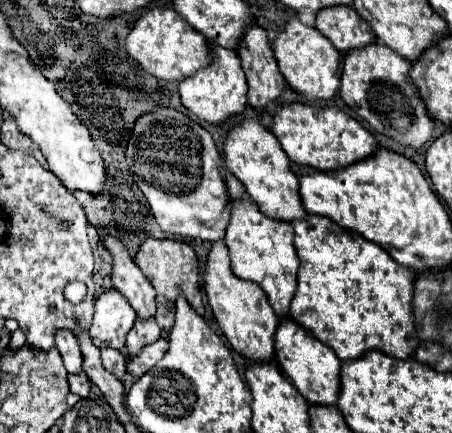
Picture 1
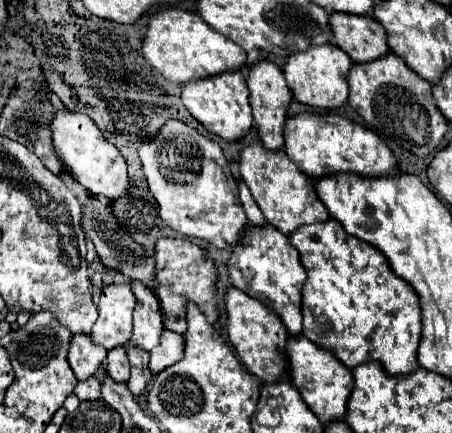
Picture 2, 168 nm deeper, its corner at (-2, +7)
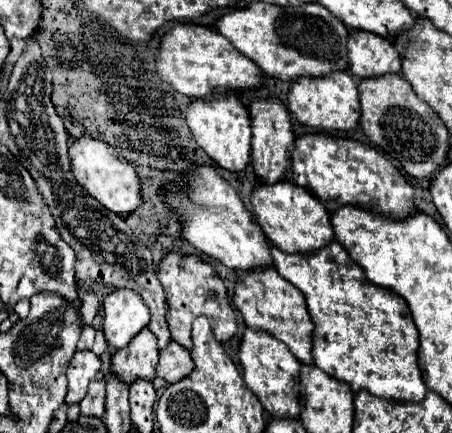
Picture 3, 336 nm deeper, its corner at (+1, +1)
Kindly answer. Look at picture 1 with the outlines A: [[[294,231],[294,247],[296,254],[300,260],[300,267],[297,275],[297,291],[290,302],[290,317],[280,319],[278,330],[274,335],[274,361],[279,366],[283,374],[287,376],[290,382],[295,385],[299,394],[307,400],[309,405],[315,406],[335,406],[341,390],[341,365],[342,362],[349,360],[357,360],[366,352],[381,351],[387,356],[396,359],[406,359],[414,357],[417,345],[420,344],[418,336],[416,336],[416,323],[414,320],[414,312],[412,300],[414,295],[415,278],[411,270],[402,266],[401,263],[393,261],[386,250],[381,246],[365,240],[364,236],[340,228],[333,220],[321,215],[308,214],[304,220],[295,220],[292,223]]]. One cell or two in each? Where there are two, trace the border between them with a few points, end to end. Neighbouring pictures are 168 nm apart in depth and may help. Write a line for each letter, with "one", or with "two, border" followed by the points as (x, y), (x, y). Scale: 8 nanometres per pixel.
A: two, border (290, 318), (316, 339), (328, 345), (342, 361)

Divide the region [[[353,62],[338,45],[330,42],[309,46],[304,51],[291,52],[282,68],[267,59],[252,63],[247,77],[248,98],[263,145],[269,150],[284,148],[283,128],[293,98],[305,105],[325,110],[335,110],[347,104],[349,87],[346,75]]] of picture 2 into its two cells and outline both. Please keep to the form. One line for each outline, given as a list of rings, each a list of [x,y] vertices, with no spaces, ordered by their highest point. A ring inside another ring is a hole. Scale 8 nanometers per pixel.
[[[330,42],[309,46],[304,51],[291,52],[291,55],[286,57],[282,73],[288,89],[298,102],[315,108],[335,110],[348,102],[349,87],[346,75],[353,62],[338,45]]]
[[[261,59],[252,63],[249,68],[247,85],[249,89],[249,104],[253,114],[254,124],[263,145],[269,150],[284,148],[283,128],[288,118],[288,109],[293,99],[292,91],[284,81],[284,73],[276,63]]]

